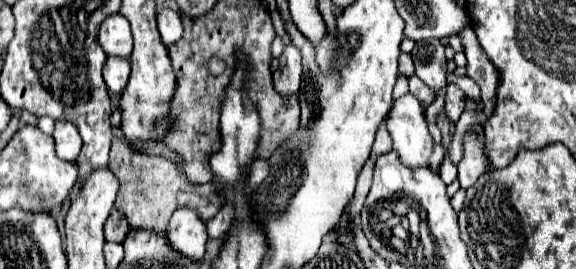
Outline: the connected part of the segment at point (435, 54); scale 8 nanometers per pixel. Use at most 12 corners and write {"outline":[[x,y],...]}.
{"outline":[[417,41],[415,75],[435,93],[447,85],[445,47]]}

